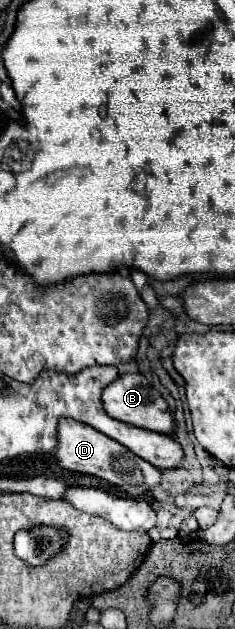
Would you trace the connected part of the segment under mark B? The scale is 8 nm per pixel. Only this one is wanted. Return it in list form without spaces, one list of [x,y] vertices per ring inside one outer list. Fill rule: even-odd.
[[[142,373],[120,375],[112,385],[108,385],[104,389],[102,401],[104,401],[106,413],[110,413],[110,417],[114,417],[118,421],[124,421],[134,427],[150,429],[156,433],[164,433],[164,435],[172,435],[176,431],[176,419],[174,419],[174,413],[170,411],[166,399],[146,381],[146,377]]]

